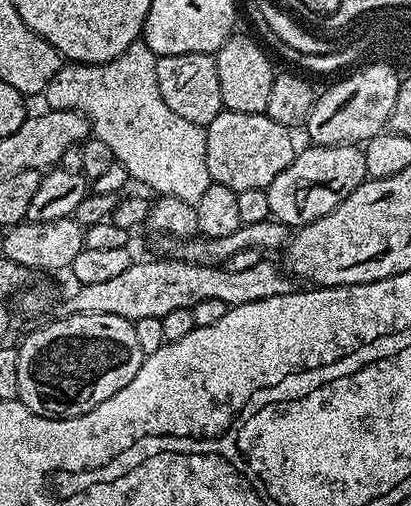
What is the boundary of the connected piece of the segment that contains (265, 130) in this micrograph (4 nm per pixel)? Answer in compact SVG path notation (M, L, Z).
M221 110L205 128L205 144L207 145L207 173L212 182L219 185L227 185L232 191L243 189L268 189L271 181L291 165L295 154L290 128L279 125L268 115L256 115L255 113L235 113L234 111Z

